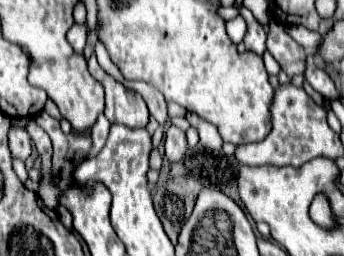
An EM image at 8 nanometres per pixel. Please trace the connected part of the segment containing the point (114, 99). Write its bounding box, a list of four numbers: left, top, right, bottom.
[88,56,148,128]

